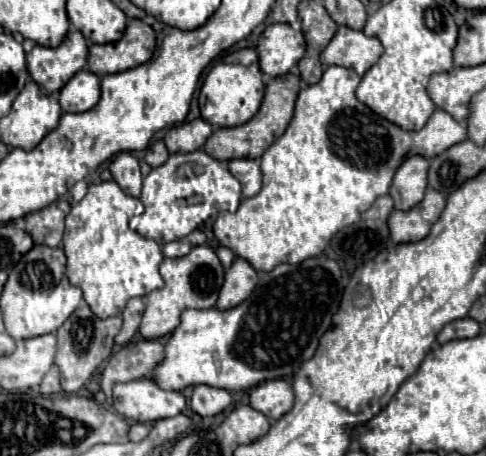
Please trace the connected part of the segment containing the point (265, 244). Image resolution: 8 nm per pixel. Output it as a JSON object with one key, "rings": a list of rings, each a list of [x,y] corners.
{"rings":[[[330,65],[322,79],[316,83],[316,85],[308,85],[304,87],[300,93],[298,93],[298,99],[296,99],[296,111],[294,111],[294,117],[288,125],[288,129],[284,131],[284,135],[280,139],[276,139],[268,149],[266,153],[262,155],[262,163],[260,163],[260,171],[262,171],[262,189],[258,195],[250,197],[250,199],[242,199],[240,201],[240,207],[234,211],[234,213],[220,213],[216,223],[214,223],[214,235],[218,237],[220,245],[228,247],[234,251],[236,257],[242,257],[242,259],[248,259],[252,263],[252,267],[256,267],[258,271],[272,271],[272,267],[280,265],[280,263],[302,263],[304,259],[308,257],[316,257],[316,255],[322,255],[326,245],[328,245],[328,239],[332,239],[332,235],[336,231],[340,231],[340,227],[348,227],[348,223],[356,223],[356,219],[360,219],[360,215],[376,201],[376,197],[380,195],[386,195],[388,189],[390,189],[390,183],[392,183],[392,177],[396,173],[396,169],[412,155],[422,155],[426,159],[432,159],[432,157],[438,157],[440,153],[444,153],[446,149],[450,149],[452,145],[460,143],[466,139],[466,125],[464,123],[458,123],[454,121],[446,111],[440,111],[436,109],[432,113],[432,117],[428,119],[428,123],[420,129],[420,131],[406,131],[394,123],[390,123],[388,119],[376,115],[372,109],[368,109],[364,103],[360,103],[354,95],[356,87],[360,83],[360,77],[354,69],[348,69],[348,67],[338,67],[338,65]]]}

